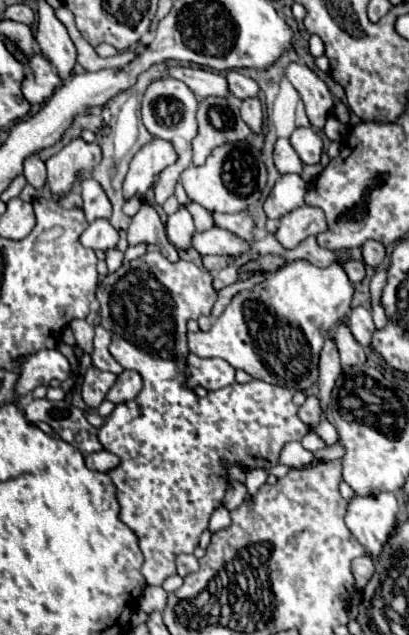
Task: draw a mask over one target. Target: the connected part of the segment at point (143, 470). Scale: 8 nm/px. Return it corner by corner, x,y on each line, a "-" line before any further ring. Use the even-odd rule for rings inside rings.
149,250
137,260
123,262
115,274
107,274
97,290
97,300
101,304
101,326
111,332
111,356
125,370
135,370
143,378
139,396
133,402
117,404
113,414
105,418
105,426
99,430
99,442
107,452
121,458
121,466
109,472
117,486
117,500
121,506
119,518
139,536
139,546
145,554
143,576
147,584
159,586
165,578
177,574
177,554
193,554
213,510
223,504
229,484
227,466
237,464
243,470
267,470
279,462
281,448
287,442
301,440
309,432
309,426
299,420
299,408
293,404
287,388
251,380
247,384
233,382
221,388
221,392
209,392
205,398
197,398
197,394
185,386
189,356
187,320
209,316
217,300
207,270
185,260
173,264
159,250

